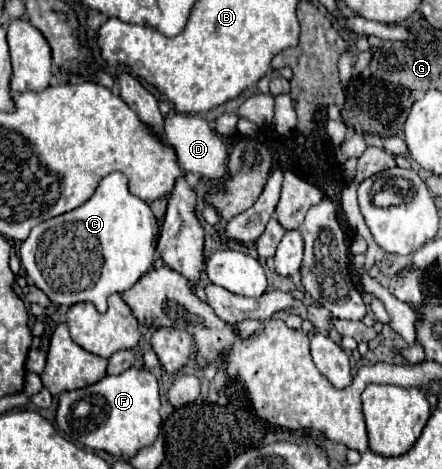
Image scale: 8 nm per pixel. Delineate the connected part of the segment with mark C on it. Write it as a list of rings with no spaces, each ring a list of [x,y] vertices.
[[[110,173],[104,177],[104,181],[100,181],[96,193],[84,205],[36,225],[20,247],[20,261],[34,285],[40,287],[52,299],[52,303],[70,307],[80,301],[92,301],[96,309],[104,313],[108,309],[106,299],[110,293],[130,289],[152,267],[156,239],[158,225],[150,207],[130,193],[124,173]]]

